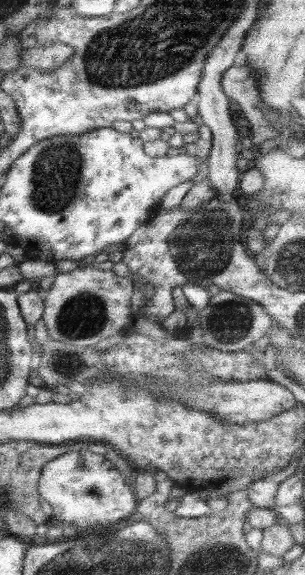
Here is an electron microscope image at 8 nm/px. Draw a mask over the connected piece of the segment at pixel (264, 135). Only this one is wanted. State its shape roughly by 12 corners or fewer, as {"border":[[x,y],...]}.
{"border":[[230,66],[220,87],[250,123],[254,148],[279,132],[267,129],[250,66]]}

